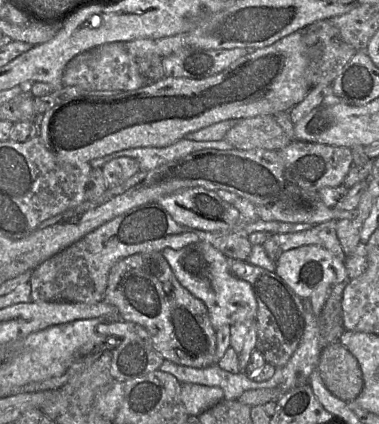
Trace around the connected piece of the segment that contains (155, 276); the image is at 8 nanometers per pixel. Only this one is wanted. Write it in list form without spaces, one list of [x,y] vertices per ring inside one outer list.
[[[161,252],[137,253],[118,261],[110,270],[104,302],[117,308],[121,320],[143,326],[150,334],[154,349],[164,360],[198,369],[218,363],[215,358],[216,330],[206,305],[179,283]]]

